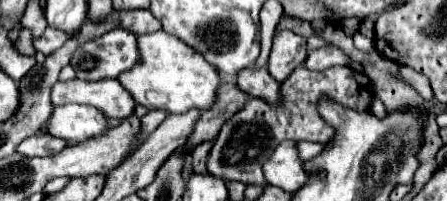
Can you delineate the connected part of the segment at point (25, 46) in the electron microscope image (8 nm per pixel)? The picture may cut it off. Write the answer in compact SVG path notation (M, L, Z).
M22 27L20 33L18 33L18 39L16 39L16 47L20 53L24 55L34 55L36 49L32 47L32 31L28 27Z

